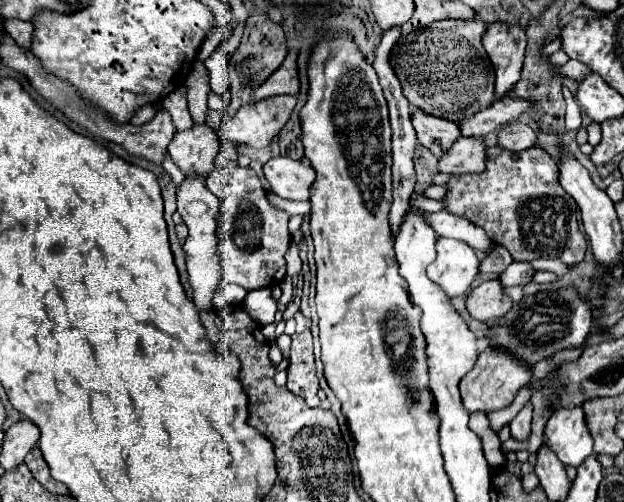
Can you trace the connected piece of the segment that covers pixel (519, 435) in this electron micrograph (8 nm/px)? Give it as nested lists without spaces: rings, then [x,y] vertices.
[[[526,404],[518,416],[510,422],[510,436],[518,442],[526,440],[530,436],[530,422],[532,422],[532,406]]]

